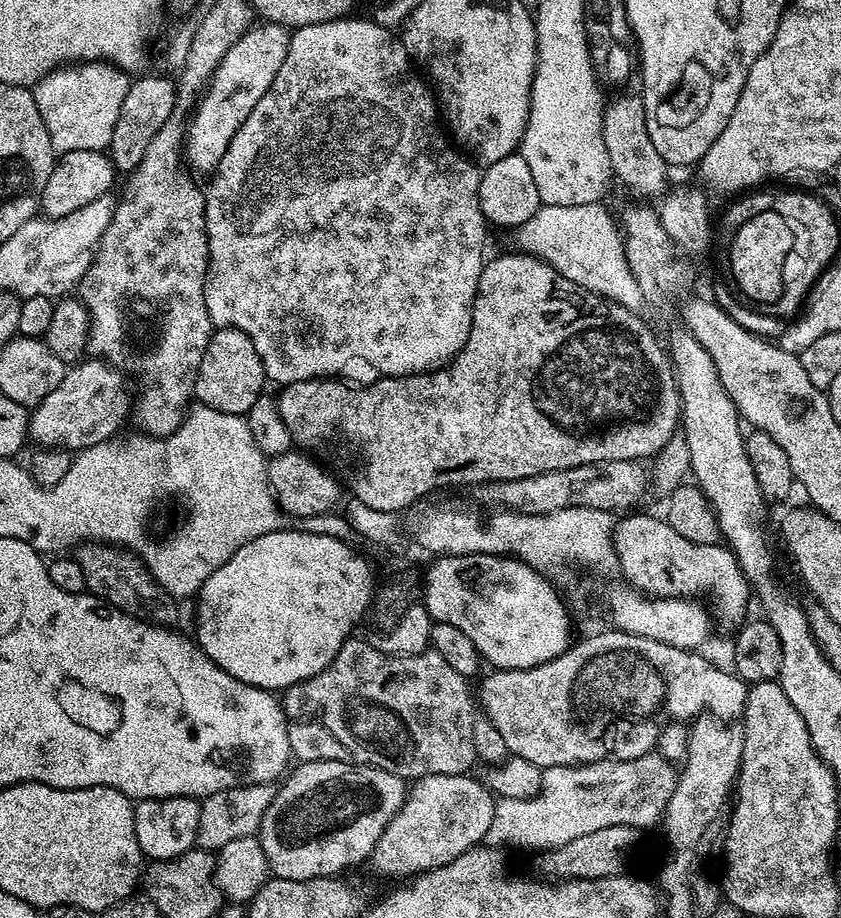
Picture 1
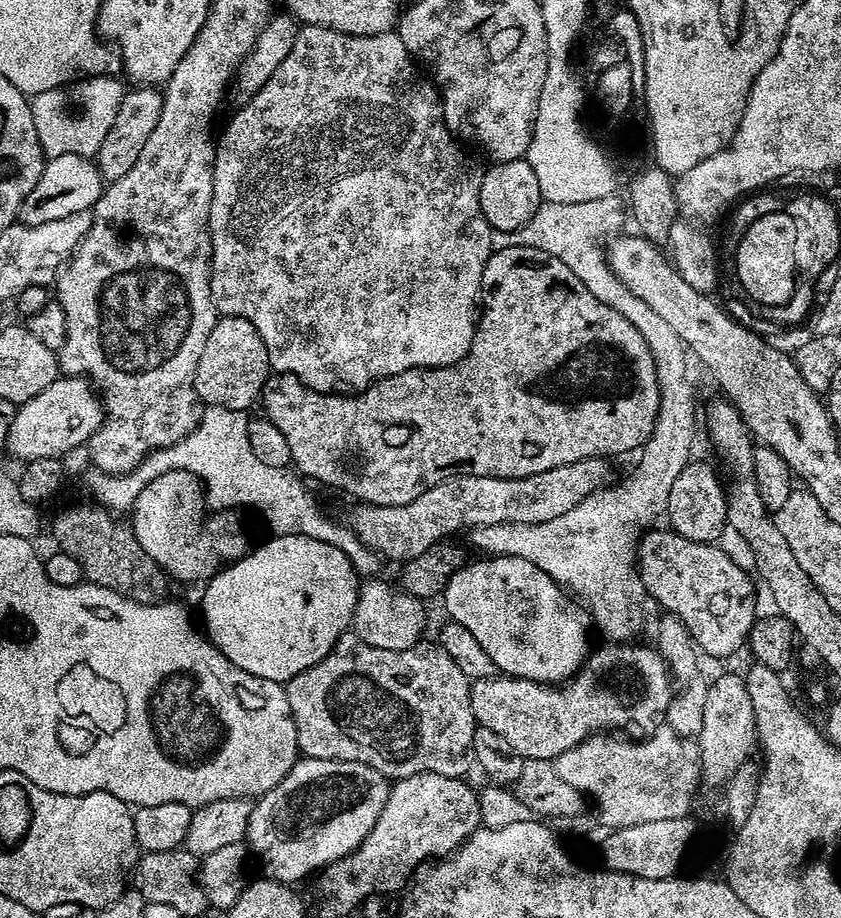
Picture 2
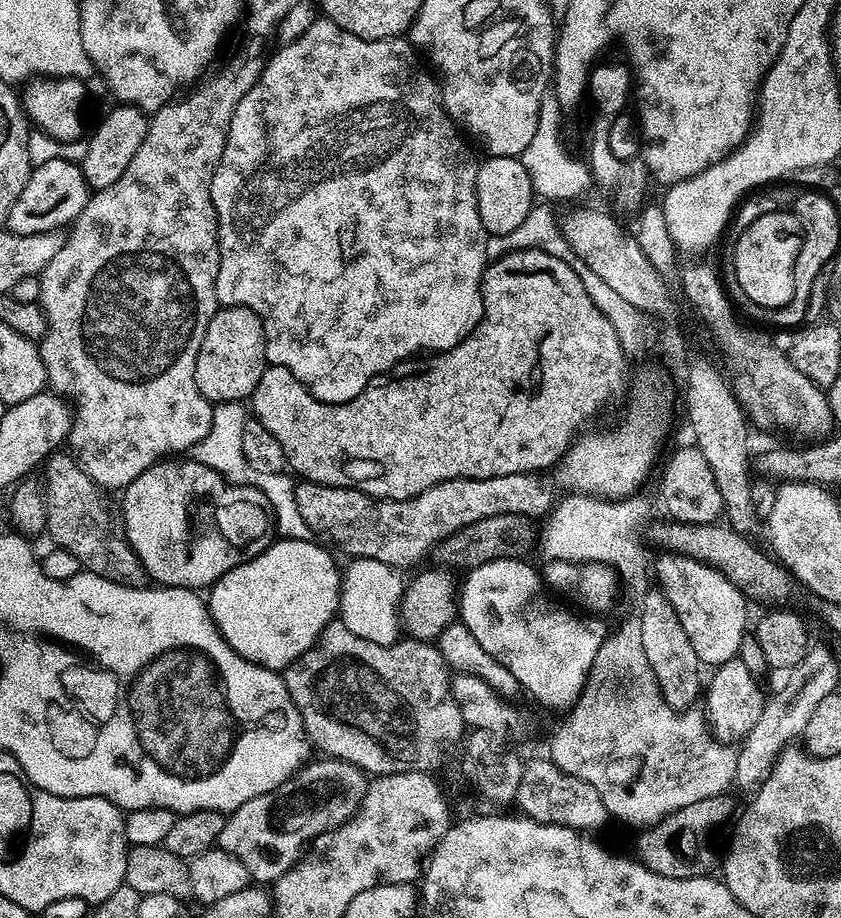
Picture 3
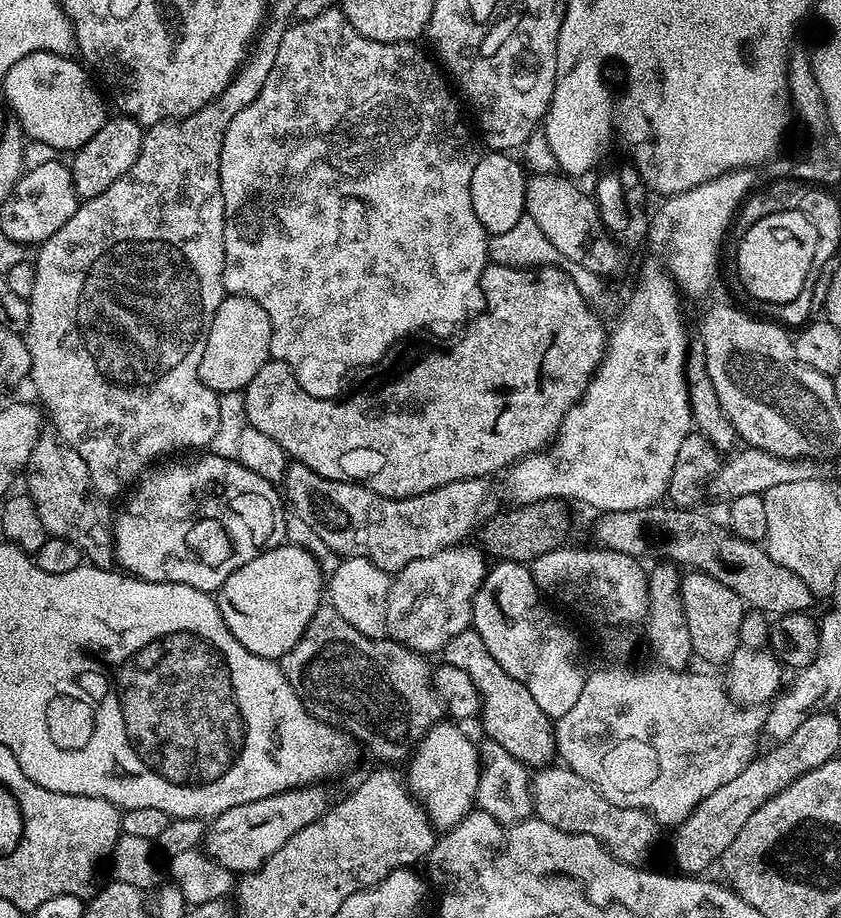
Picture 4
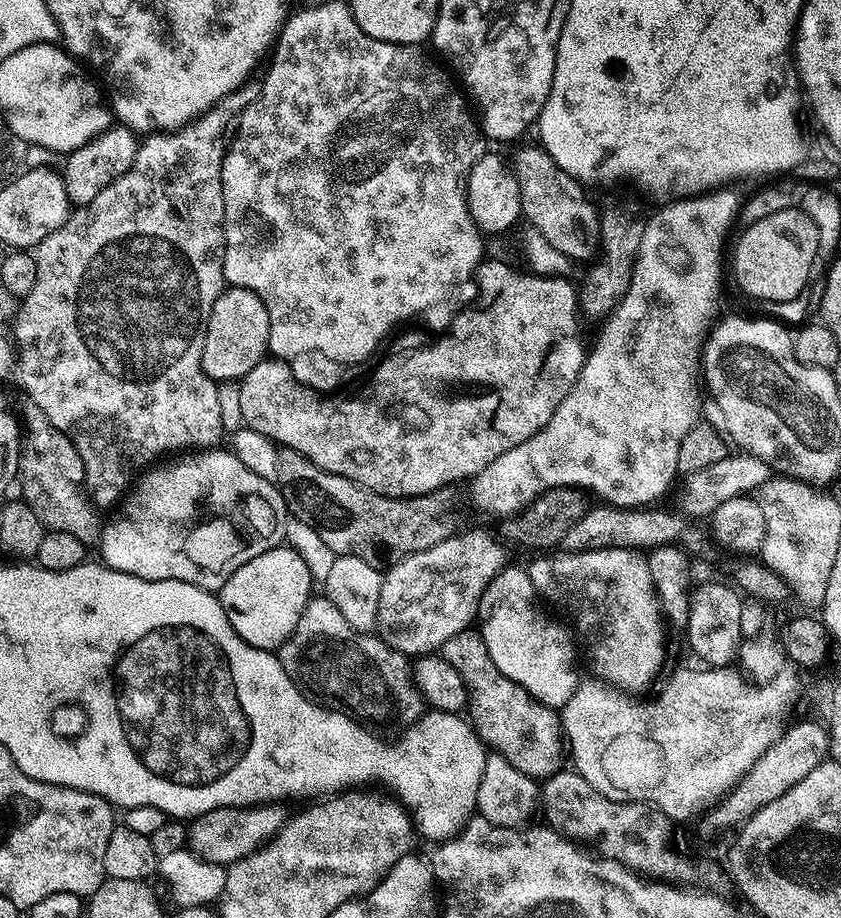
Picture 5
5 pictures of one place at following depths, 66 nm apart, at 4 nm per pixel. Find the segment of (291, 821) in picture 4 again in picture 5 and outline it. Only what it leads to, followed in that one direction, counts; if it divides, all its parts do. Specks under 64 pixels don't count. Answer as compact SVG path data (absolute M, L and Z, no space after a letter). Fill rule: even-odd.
M279 803L261 804L251 808L215 808L195 817L186 828L186 844L195 856L206 862L230 865L255 852L275 836L286 819ZM192 824L192 825L191 825Z

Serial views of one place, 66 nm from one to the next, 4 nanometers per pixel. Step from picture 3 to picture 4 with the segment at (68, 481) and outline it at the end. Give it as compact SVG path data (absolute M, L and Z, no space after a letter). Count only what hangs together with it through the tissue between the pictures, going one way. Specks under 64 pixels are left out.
M41 435L34 450L27 453L26 492L32 497L48 536L66 538L74 542L74 546L78 546L78 550L82 550L95 567L101 570L111 569L114 564L114 508L108 505L111 503L105 497L96 495L86 462L82 462L82 454L78 454L78 450L74 450L65 440L60 439L59 435L51 435Z

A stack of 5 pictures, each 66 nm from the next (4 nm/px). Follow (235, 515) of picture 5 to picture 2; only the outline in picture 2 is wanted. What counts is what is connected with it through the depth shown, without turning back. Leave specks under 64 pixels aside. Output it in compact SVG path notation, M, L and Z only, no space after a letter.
M186 470L158 474L158 478L147 484L132 503L130 523L138 538L138 546L142 546L142 550L146 550L146 554L150 554L150 558L154 558L154 562L158 562L160 569L173 581L207 582L221 568L233 560L241 560L250 550L243 526L231 520L227 511L216 510L208 517L204 517L204 512L204 485Z

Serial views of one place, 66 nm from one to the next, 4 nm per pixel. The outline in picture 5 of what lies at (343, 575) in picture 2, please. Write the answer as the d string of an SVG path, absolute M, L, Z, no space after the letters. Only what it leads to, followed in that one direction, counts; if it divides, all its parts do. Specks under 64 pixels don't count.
M287 546L266 550L266 554L258 554L258 558L250 558L246 566L238 566L238 570L234 570L234 574L230 574L228 581L218 589L220 605L224 607L230 626L234 626L236 633L246 642L250 642L250 646L269 650L279 649L284 640L290 638L313 592L314 582L309 571L306 570L306 564L302 562L302 558L298 558L293 548Z

